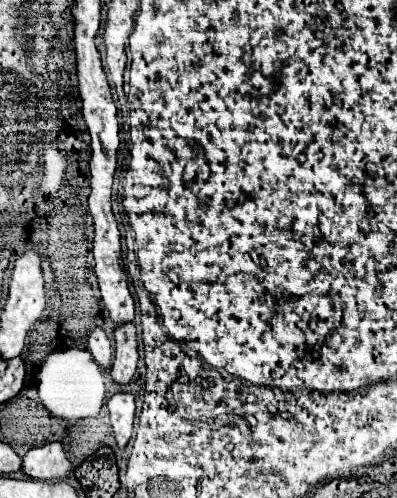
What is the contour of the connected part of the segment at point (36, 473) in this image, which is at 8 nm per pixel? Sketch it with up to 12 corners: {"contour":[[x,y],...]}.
{"contour":[[62,443],[30,449],[22,471],[32,479],[66,477],[72,465]]}

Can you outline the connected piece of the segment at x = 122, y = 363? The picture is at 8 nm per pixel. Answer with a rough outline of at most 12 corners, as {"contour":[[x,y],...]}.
{"contour":[[134,323],[116,327],[112,379],[132,381],[138,365]]}

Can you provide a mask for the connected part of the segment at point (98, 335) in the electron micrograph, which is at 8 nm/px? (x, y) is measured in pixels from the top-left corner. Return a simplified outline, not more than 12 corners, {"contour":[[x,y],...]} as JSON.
{"contour":[[100,327],[88,335],[88,351],[100,367],[112,365],[112,347]]}

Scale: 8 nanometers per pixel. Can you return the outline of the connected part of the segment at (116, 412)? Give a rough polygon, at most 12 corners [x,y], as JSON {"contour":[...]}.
{"contour":[[116,393],[108,401],[114,437],[126,447],[134,423],[134,397]]}

